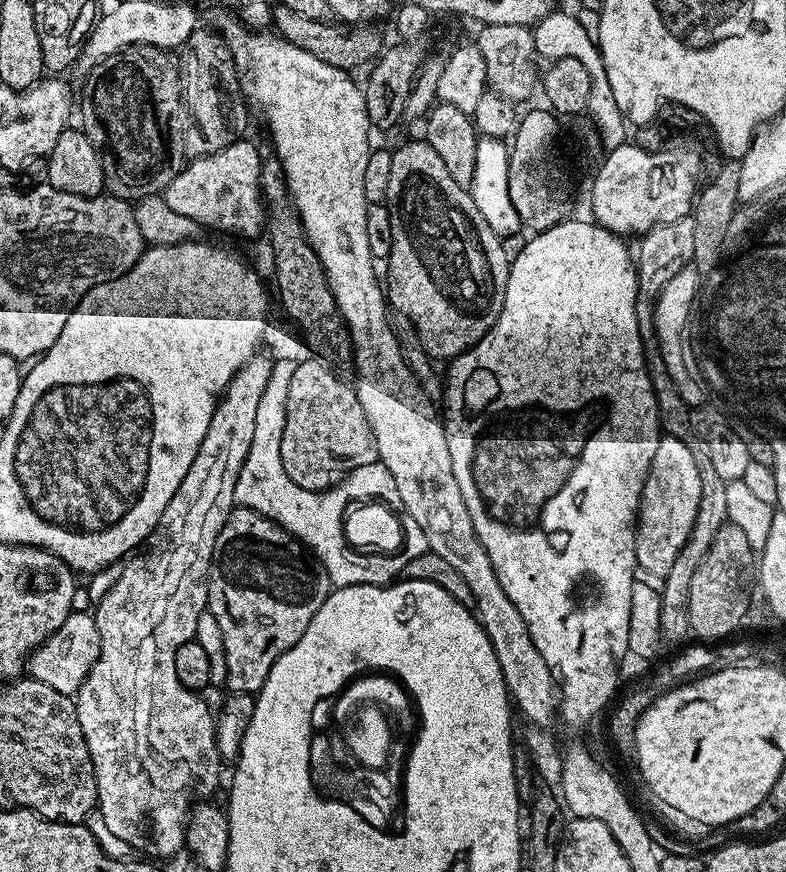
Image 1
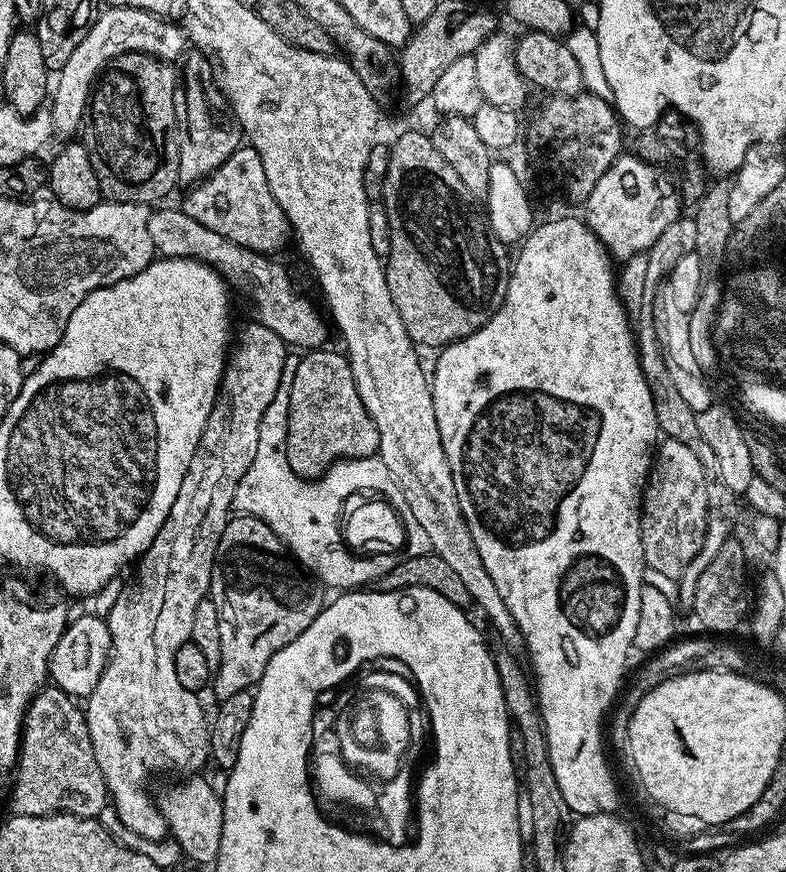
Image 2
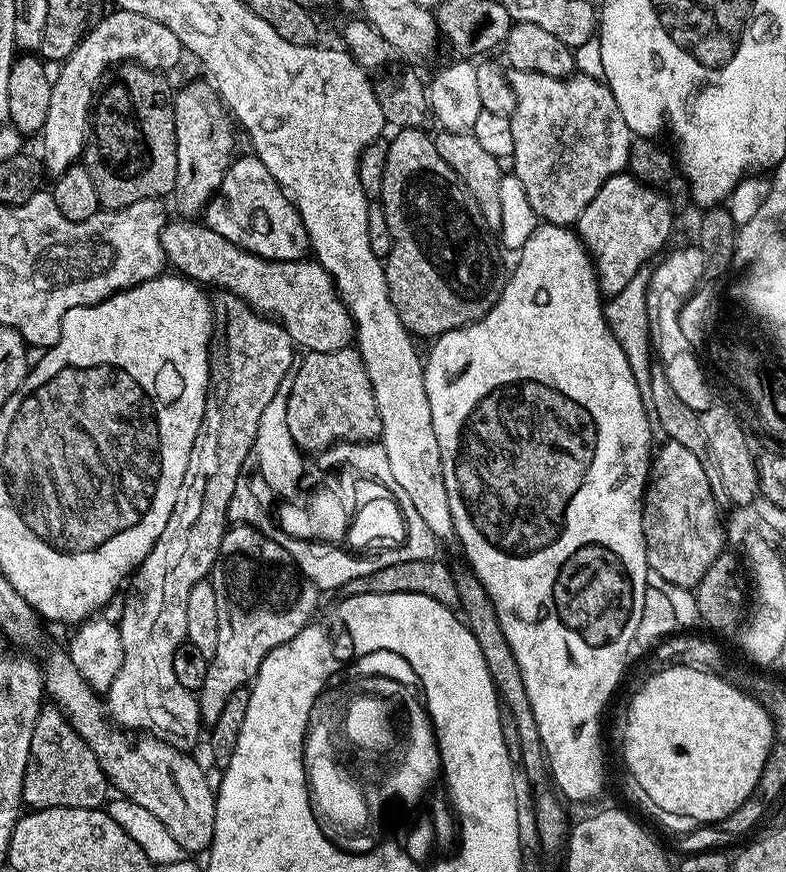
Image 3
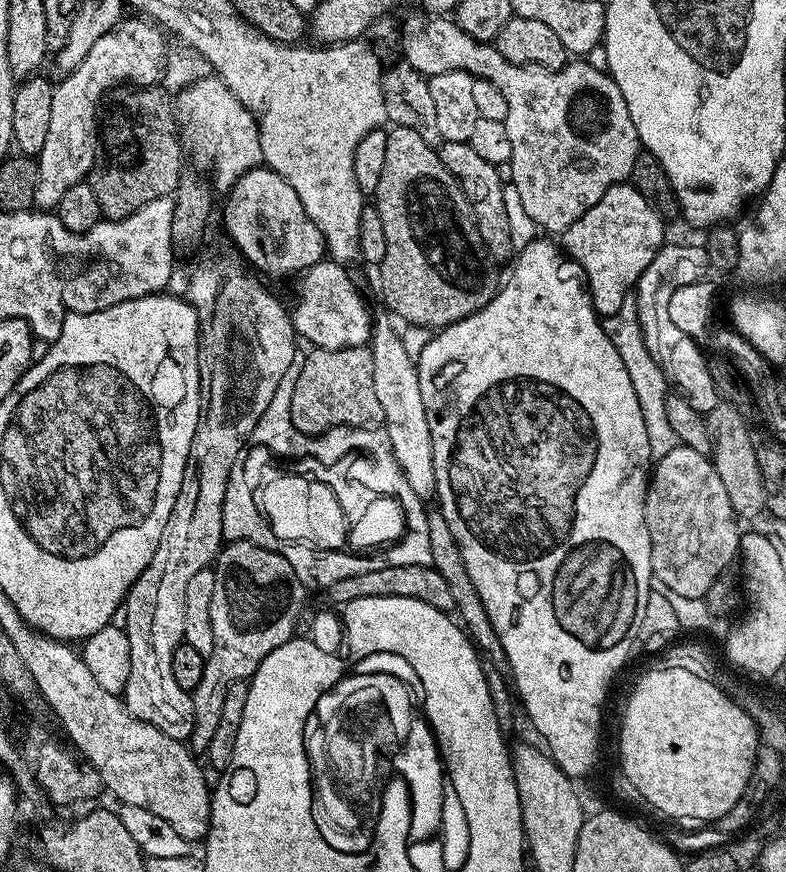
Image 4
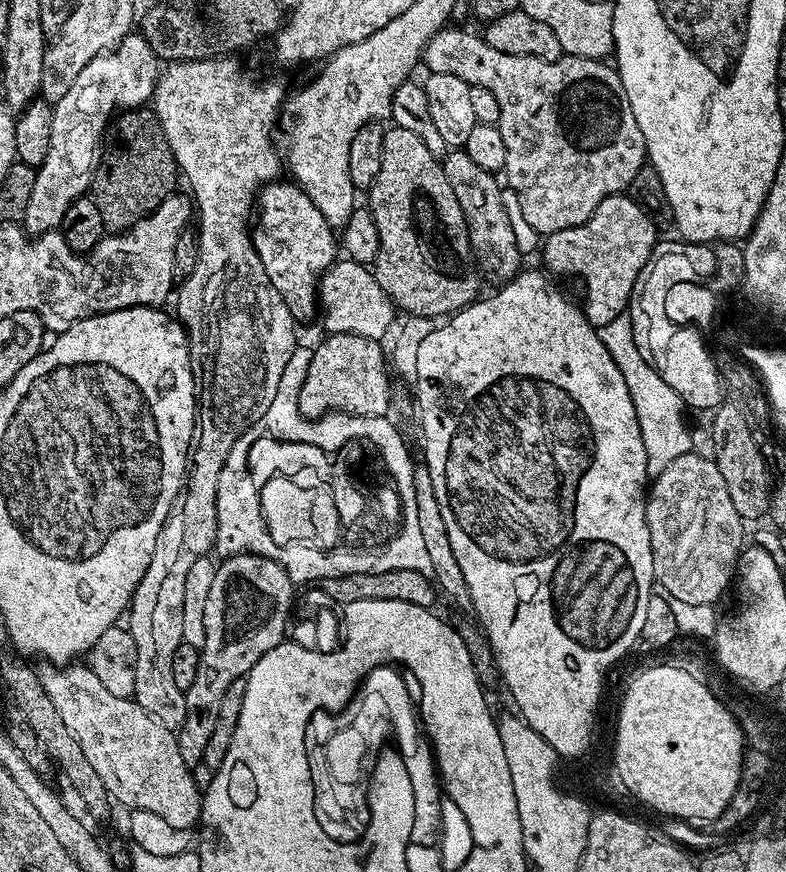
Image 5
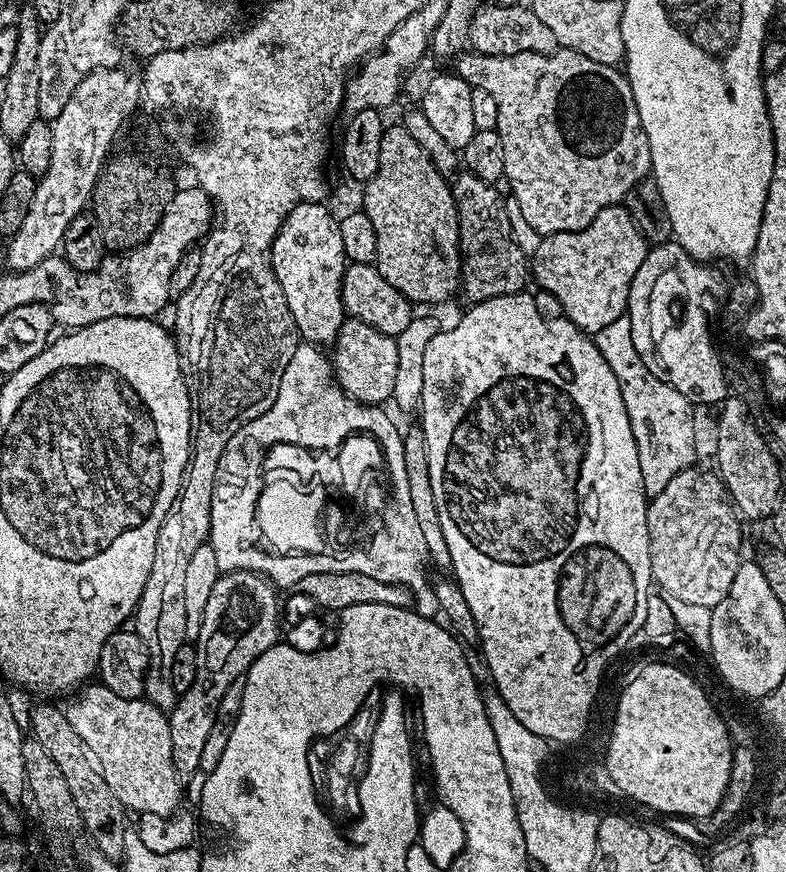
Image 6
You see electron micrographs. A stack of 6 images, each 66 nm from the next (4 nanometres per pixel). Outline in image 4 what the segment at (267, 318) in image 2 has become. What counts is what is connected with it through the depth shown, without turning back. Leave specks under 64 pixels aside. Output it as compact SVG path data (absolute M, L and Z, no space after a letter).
M325 258L308 268L299 277L300 282L296 302L290 310L292 327L303 341L306 339L310 342L311 347L328 350L358 348L365 347L372 339L374 316L371 316L363 296L354 286L351 276L345 268L347 267L343 263L331 258Z

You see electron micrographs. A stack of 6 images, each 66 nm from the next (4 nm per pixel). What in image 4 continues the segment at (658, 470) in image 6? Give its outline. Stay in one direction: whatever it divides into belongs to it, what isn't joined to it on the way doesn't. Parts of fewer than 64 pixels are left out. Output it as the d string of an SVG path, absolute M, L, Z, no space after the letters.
M629 293L622 305L612 315L603 317L601 321L603 332L614 348L621 355L622 362L625 363L626 372L633 383L634 392L638 397L639 406L642 409L643 421L646 425L646 434L650 443L650 450L653 459L660 459L679 447L679 441L674 434L666 414L666 397L668 395L669 383L665 378L664 371L654 362L646 348L644 335L641 332L640 319L638 318L637 300L635 293Z

